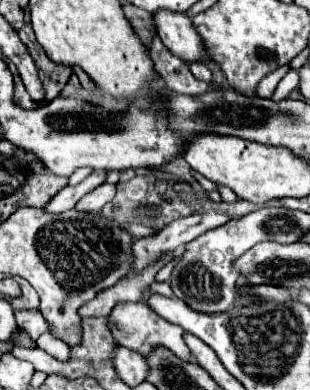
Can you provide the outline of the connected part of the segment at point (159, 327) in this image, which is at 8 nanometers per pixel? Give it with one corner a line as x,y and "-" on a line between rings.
119,302
111,310
111,314
107,316
107,320
109,320
109,328
111,328
113,338
117,342
121,342
123,346
129,346
131,350
137,350
139,354
149,354
147,350
153,350
153,346
165,346
171,352
175,352
179,358
193,360
191,354
189,354
189,348
183,342
183,330
181,330
181,326
167,322
165,318
161,318
157,312
153,312
143,302

